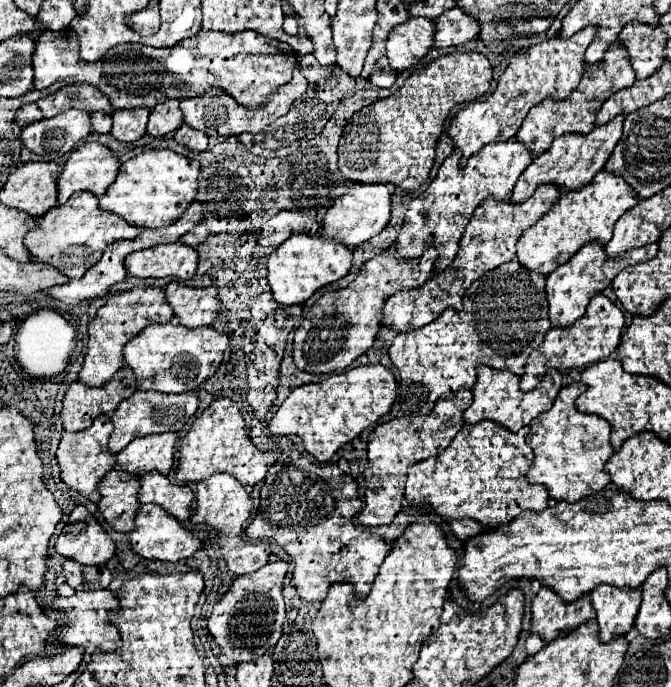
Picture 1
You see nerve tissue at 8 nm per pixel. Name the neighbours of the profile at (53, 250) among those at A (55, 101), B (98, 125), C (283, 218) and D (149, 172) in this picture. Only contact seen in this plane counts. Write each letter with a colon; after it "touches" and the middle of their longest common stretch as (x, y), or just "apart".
A: apart
B: apart
C: apart
D: touches (118, 215)

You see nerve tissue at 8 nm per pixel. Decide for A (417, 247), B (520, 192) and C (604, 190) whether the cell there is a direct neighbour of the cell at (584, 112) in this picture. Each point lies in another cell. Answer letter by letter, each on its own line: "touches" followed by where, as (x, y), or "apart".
A: touches (524, 146)
B: touches (561, 136)
C: apart

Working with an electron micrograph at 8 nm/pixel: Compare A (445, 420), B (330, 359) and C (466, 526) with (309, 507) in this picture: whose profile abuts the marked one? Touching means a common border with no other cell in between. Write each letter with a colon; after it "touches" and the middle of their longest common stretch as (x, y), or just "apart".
A: touches (358, 513)
B: apart
C: apart

